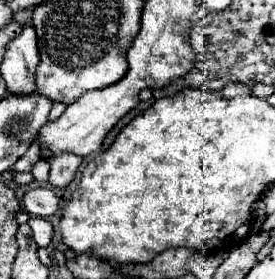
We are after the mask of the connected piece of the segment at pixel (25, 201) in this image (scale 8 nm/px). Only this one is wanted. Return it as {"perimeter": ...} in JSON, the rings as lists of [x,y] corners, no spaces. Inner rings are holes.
{"perimeter":[[[30,189],[22,197],[22,205],[30,215],[48,217],[58,209],[58,199],[50,189]]]}

